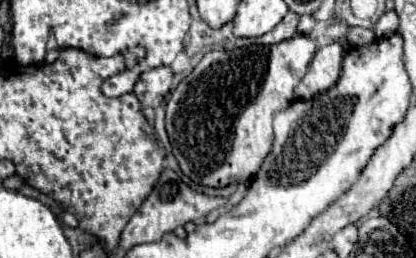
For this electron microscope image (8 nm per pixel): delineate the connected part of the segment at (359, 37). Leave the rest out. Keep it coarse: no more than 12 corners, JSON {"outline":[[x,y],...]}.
{"outline":[[350,29],[346,41],[352,47],[376,41],[370,29]]}

